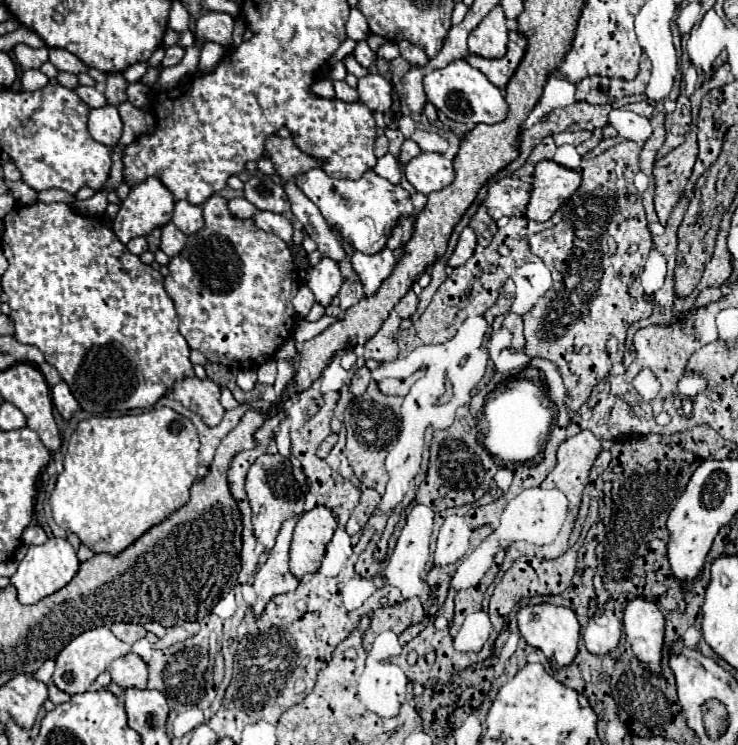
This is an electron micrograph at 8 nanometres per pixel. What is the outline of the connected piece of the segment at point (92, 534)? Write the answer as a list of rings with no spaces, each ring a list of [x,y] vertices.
[[[171,407],[145,410],[138,415],[83,419],[69,439],[63,463],[65,469],[57,477],[55,489],[49,497],[53,519],[65,531],[73,531],[81,543],[89,545],[95,553],[117,555],[147,529],[161,523],[167,515],[189,501],[189,489],[197,479],[197,453],[199,437],[195,425]]]

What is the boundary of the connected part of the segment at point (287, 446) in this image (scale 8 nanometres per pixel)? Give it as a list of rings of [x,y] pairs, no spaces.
[[[289,417],[283,419],[283,423],[279,425],[279,433],[275,437],[275,443],[277,443],[277,449],[279,449],[279,455],[289,459],[291,457],[291,437],[289,437]]]

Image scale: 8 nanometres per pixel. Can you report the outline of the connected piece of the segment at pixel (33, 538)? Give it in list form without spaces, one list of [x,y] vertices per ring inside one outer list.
[[[31,525],[23,531],[23,543],[25,545],[41,545],[45,541],[47,541],[47,535],[39,525]]]

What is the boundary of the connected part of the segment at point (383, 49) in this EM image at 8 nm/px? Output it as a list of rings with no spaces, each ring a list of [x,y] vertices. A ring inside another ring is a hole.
[[[383,43],[379,49],[377,49],[377,53],[375,53],[377,57],[385,57],[387,61],[391,61],[391,59],[395,59],[395,57],[399,57],[399,47],[395,45],[395,43]]]

